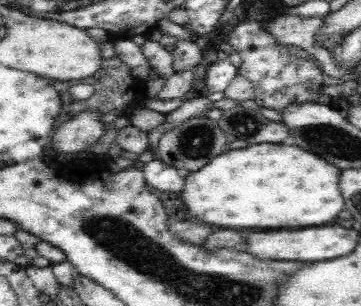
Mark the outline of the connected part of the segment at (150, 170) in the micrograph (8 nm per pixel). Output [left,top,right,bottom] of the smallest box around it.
[139,160,184,193]

